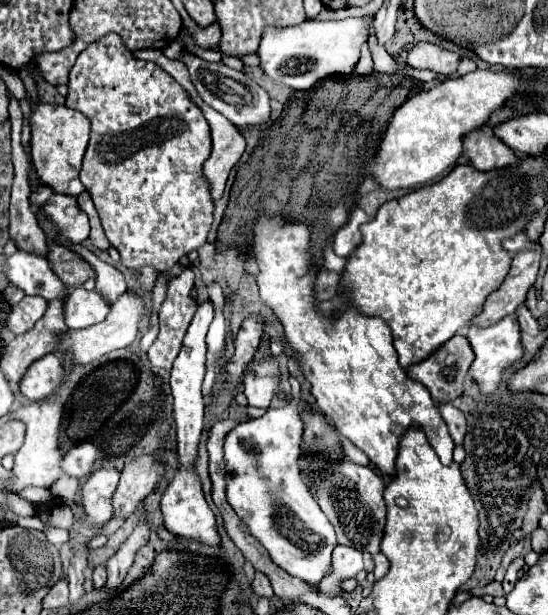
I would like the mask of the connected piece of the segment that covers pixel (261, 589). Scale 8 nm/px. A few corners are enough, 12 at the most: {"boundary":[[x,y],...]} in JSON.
{"boundary":[[255,572],[251,590],[257,596],[273,596],[269,578]]}

